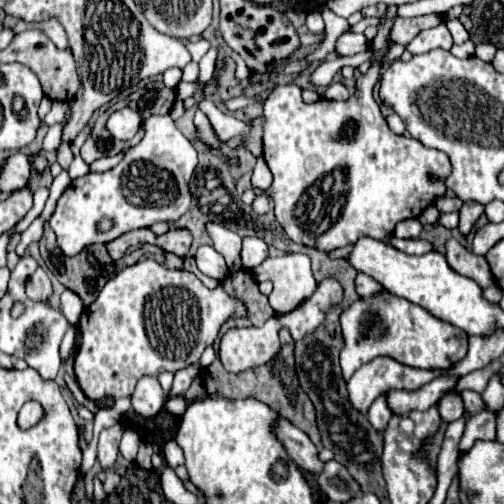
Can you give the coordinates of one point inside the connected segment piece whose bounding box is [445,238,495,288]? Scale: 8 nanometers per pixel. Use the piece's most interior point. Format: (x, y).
(460, 259)

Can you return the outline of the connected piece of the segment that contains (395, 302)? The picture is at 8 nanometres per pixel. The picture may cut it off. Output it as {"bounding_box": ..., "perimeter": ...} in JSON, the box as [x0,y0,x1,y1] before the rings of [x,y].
{"bounding_box":[339,290,467,380],"perimeter":[[[381,290],[371,298],[355,300],[347,310],[341,312],[339,322],[343,338],[341,370],[345,380],[349,380],[353,372],[371,362],[375,356],[391,356],[393,360],[413,368],[435,370],[449,368],[467,354],[467,334],[463,330],[431,316],[421,306],[411,304],[389,290]]]}

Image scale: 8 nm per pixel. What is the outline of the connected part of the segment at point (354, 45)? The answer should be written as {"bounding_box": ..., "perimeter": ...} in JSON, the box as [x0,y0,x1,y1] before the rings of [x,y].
{"bounding_box":[337,32,371,56],"perimeter":[[[345,32],[345,34],[337,40],[337,54],[339,54],[339,56],[353,56],[353,54],[357,54],[357,52],[367,52],[369,46],[371,46],[371,42],[365,38],[365,34]]]}

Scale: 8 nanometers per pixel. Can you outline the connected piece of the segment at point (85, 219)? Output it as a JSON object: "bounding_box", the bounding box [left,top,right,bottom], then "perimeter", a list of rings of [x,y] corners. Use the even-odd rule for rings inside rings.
{"bounding_box":[49,108,197,256],"perimeter":[[[121,108],[107,118],[107,130],[111,134],[135,134],[139,128],[145,130],[143,140],[129,148],[115,168],[99,174],[89,172],[73,180],[59,198],[49,224],[65,256],[77,256],[87,244],[107,244],[125,232],[147,228],[155,222],[177,222],[187,212],[191,202],[189,182],[197,168],[195,148],[177,130],[169,114],[143,118],[131,108]],[[103,218],[115,222],[105,234],[95,230],[97,222]]]}

